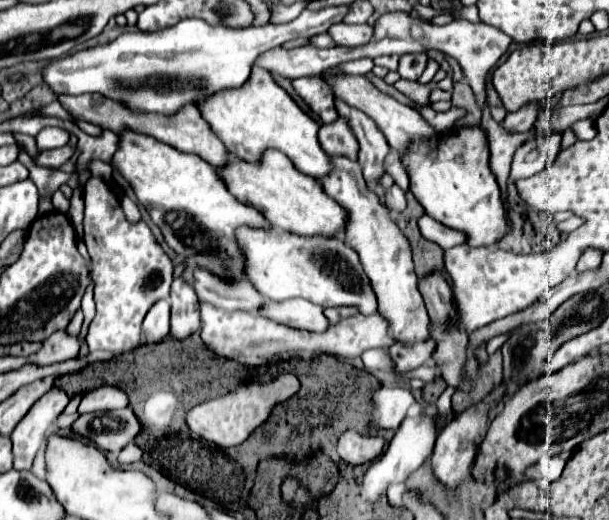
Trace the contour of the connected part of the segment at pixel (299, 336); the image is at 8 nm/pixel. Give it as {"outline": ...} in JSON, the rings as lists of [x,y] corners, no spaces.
{"outline":[[[202,303],[200,307],[200,317],[202,317],[202,339],[206,345],[220,357],[232,359],[242,365],[264,365],[270,363],[272,359],[292,359],[292,357],[316,357],[320,353],[332,353],[340,357],[352,357],[352,355],[362,355],[366,349],[376,349],[376,347],[390,347],[394,339],[388,333],[388,323],[384,317],[370,315],[354,315],[338,325],[332,325],[326,333],[308,333],[300,329],[286,327],[282,323],[270,321],[268,317],[256,317],[250,313],[226,313],[222,309],[216,309],[210,303]]]}

